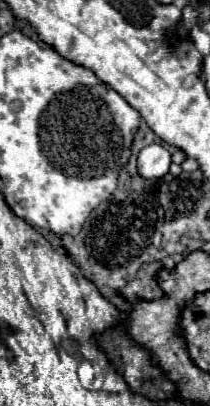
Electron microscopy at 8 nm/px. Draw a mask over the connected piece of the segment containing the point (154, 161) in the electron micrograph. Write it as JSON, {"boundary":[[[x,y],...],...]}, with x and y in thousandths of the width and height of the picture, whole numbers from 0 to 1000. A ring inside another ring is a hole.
{"boundary":[[[700,357],[652,392],[652,416],[671,436],[700,441],[757,441],[786,426],[805,426],[805,406],[814,406],[814,377],[776,362],[776,357]]]}

